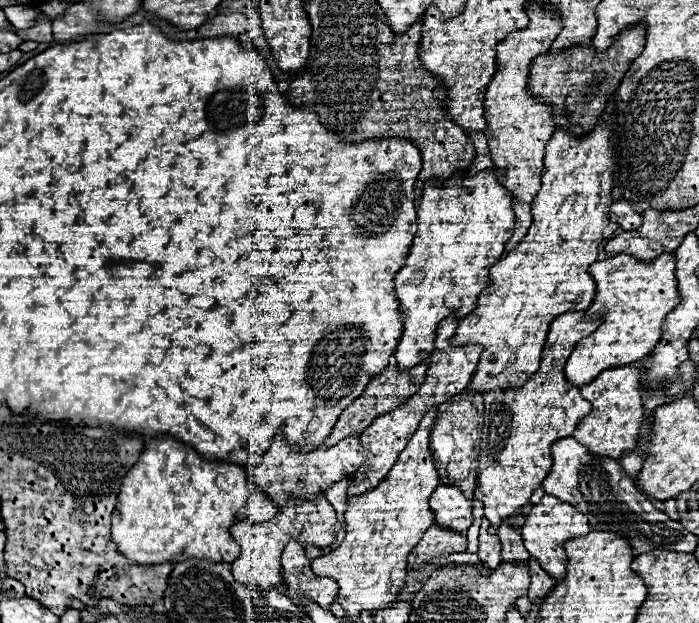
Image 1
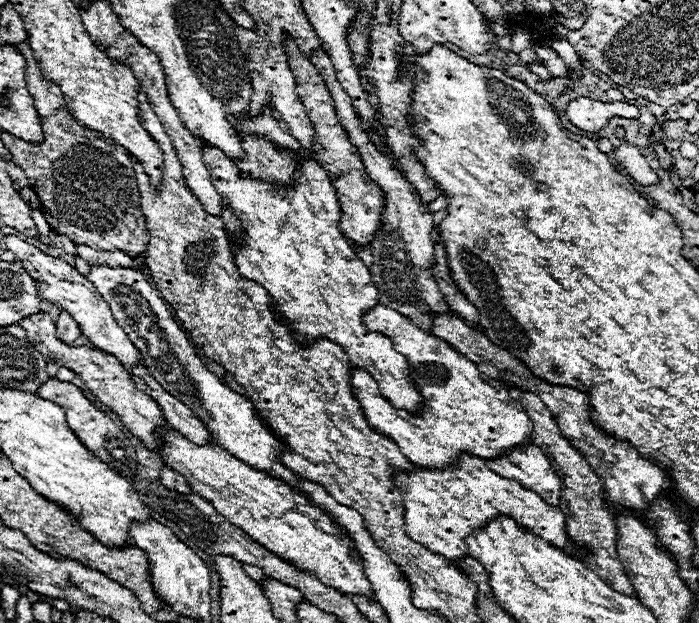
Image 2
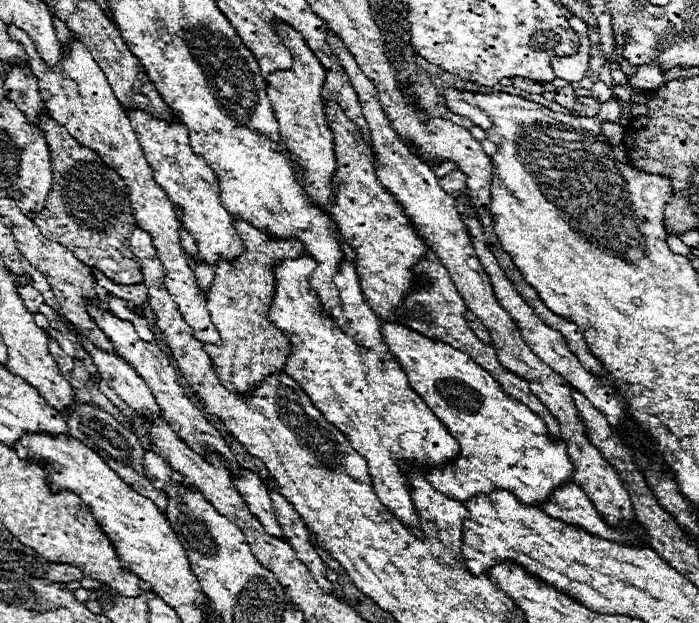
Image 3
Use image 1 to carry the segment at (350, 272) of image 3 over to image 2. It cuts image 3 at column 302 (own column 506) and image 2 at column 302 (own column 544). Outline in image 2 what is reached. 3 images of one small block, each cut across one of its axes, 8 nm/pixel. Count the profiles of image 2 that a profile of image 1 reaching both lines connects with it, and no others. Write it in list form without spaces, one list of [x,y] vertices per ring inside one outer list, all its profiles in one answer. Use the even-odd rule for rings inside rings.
[[[206,142],[202,146],[202,156],[206,160],[206,166],[210,168],[210,176],[214,180],[214,186],[222,194],[222,206],[230,206],[232,212],[240,218],[244,228],[244,238],[230,240],[234,264],[238,268],[238,274],[244,280],[258,282],[266,292],[272,296],[272,308],[284,316],[294,330],[294,336],[302,344],[314,342],[318,336],[326,336],[340,344],[344,352],[348,354],[348,360],[356,368],[366,368],[374,380],[378,382],[378,390],[390,400],[396,408],[406,408],[408,412],[420,412],[422,410],[422,396],[414,388],[410,380],[408,360],[400,352],[394,350],[394,344],[388,336],[380,332],[370,332],[362,324],[362,316],[366,308],[372,308],[378,304],[378,288],[372,282],[372,274],[366,268],[366,264],[358,258],[358,254],[352,250],[348,238],[340,232],[338,220],[340,220],[340,204],[336,190],[328,178],[328,172],[318,164],[314,156],[298,160],[300,166],[292,176],[292,188],[278,188],[272,182],[264,180],[252,180],[248,176],[240,174],[240,168],[234,160],[230,160],[220,148],[210,146]]]

